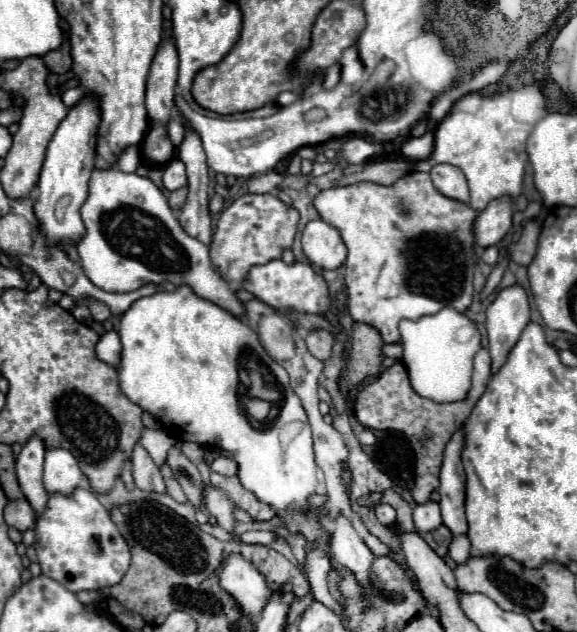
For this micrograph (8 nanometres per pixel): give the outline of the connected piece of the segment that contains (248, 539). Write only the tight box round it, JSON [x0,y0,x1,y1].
[239,531,277,545]

